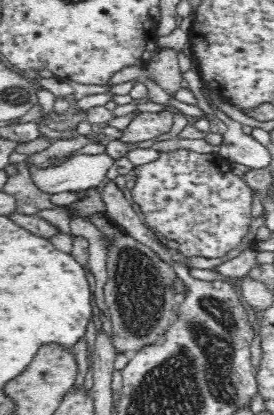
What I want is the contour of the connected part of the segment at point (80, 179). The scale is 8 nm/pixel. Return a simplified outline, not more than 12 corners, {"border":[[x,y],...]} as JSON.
{"border":[[108,153],[77,154],[53,168],[29,166],[47,193],[98,187],[117,162]]}

